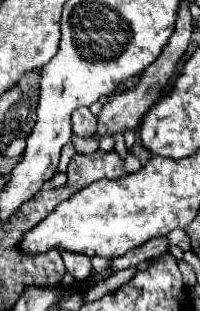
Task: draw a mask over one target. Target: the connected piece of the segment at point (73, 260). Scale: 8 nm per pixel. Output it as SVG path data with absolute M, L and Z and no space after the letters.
M60 251L60 255L66 263L66 271L76 281L84 281L92 275L92 263L90 263L88 255L72 255L72 251Z

